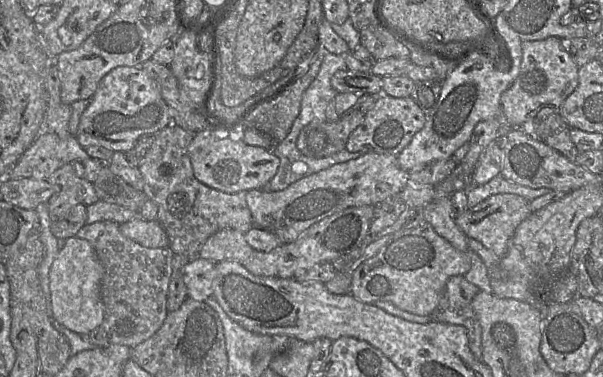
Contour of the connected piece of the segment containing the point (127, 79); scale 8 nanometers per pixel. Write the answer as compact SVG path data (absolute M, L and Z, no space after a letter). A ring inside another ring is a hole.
M119 66L101 79L90 104L81 115L76 138L84 148L98 145L126 153L141 136L155 135L170 124L170 110L154 79L141 67Z

